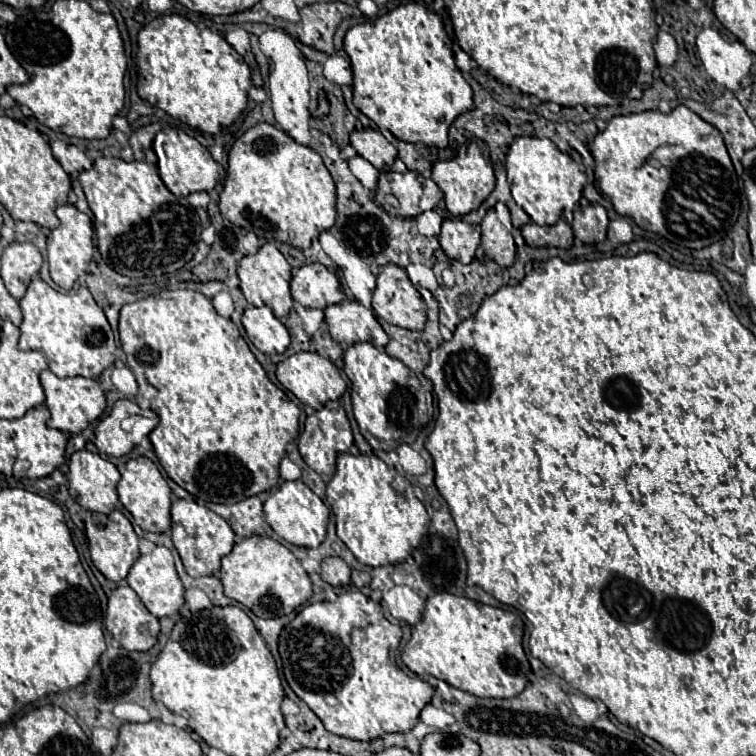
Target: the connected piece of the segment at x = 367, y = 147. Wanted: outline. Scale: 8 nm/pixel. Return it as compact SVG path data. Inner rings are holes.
M361 129L351 133L353 149L367 159L377 171L391 171L397 159L397 149L375 129Z

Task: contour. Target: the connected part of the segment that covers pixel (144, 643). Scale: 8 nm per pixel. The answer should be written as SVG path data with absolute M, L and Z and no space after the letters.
M129 585L117 587L109 595L105 627L127 651L149 651L159 635L157 617L147 611Z

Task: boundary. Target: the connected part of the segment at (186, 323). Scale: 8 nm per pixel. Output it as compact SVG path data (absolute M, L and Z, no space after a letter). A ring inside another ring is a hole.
M177 289L177 291L161 291L159 295L147 297L137 303L123 305L121 309L121 319L119 319L119 337L121 337L121 347L127 355L127 367L131 367L137 383L139 383L139 393L135 397L137 405L141 409L151 409L159 415L159 425L151 431L149 439L153 445L155 455L159 457L159 463L163 465L165 473L185 491L189 491L195 499L205 501L205 503L235 503L243 501L247 497L259 495L263 491L269 491L277 481L279 481L279 461L285 457L285 447L291 439L297 437L299 431L299 407L277 387L269 381L267 373L263 371L261 363L255 359L251 353L249 345L241 337L239 329L231 319L221 317L211 301L203 297L203 293L191 291L191 289Z

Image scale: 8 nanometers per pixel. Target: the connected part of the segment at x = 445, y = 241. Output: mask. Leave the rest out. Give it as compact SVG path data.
M445 219L439 233L439 243L449 259L457 259L461 263L471 263L475 259L475 251L479 247L481 229L479 225L469 225L461 219Z

